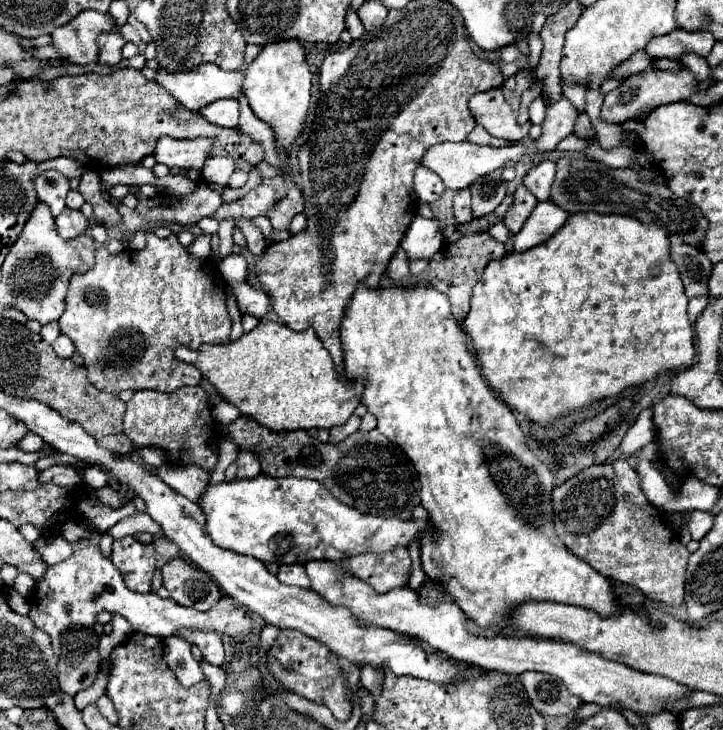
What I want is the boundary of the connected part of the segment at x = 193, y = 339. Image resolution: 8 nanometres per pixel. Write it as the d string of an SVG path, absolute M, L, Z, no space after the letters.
M150 230L146 232L146 248L144 250L132 250L132 248L126 248L118 254L110 254L106 248L98 248L96 250L96 264L94 268L90 268L86 274L74 274L70 278L70 288L68 288L68 294L66 294L66 310L64 314L60 316L60 330L62 334L66 334L74 346L76 346L76 352L82 354L84 358L84 366L88 370L88 380L100 388L100 390L106 390L106 392L112 392L112 394L120 394L122 390L158 390L158 392L174 392L176 388L180 386L196 386L202 378L202 374L186 364L186 362L180 362L176 360L174 356L174 350L178 346L190 346L190 348L198 348L200 344L208 342L208 344L222 344L222 342L228 342L230 338L230 330L232 330L232 318L228 314L228 306L226 306L226 284L224 284L224 278L218 270L218 264L210 258L194 258L190 252L186 252L186 248L178 242L176 234L170 234L168 238L158 238L154 236Z

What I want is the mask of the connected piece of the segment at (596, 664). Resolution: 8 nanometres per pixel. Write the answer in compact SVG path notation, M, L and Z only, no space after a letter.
M306 562L306 574L312 582L312 590L316 590L320 596L324 596L330 604L346 606L356 620L362 624L374 624L380 628L392 628L400 634L416 636L422 642L428 642L432 648L440 648L440 652L446 652L448 656L476 664L488 670L508 672L514 676L520 676L522 672L534 670L544 672L550 676L556 676L564 682L568 692L578 696L582 702L596 702L602 706L608 704L622 704L624 708L630 708L634 712L654 714L654 708L660 706L666 708L666 702L670 698L680 698L690 692L690 688L676 684L674 680L668 680L664 676L646 674L632 670L630 666L624 666L614 660L606 660L604 656L596 652L586 652L578 648L576 644L560 644L560 642L534 642L530 638L506 638L502 634L498 636L480 636L468 630L466 626L466 614L460 610L458 604L448 600L438 602L424 602L414 590L410 588L396 588L386 594L376 594L372 586L352 576L348 570L328 564L328 562Z

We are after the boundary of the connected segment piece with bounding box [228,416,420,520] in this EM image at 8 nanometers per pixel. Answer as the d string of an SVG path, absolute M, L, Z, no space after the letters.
M240 416L228 426L230 438L238 448L250 448L260 456L262 472L270 476L298 476L318 480L344 504L382 518L412 518L412 510L420 504L418 472L408 456L382 436L378 430L354 432L340 444L324 444L304 430L272 432L254 418Z

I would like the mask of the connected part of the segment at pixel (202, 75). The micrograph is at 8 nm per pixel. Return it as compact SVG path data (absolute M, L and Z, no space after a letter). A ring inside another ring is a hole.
M200 64L192 70L182 70L182 72L174 72L174 74L168 74L166 70L158 70L158 84L162 84L184 108L188 110L200 110L204 106L208 106L210 102L214 100L220 100L220 98L234 98L238 100L242 96L242 80L244 80L244 74L238 72L238 70L222 70L220 66L216 64Z

